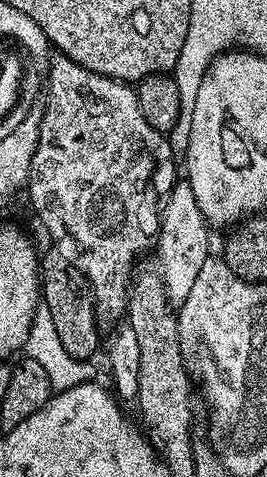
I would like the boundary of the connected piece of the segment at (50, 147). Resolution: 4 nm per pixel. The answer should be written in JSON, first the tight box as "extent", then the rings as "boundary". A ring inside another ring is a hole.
{"extent":[28,54,170,325],"boundary":[[[55,54],[49,60],[48,74],[44,79],[44,106],[42,109],[42,124],[40,125],[40,137],[36,145],[36,153],[32,157],[30,166],[30,177],[28,180],[28,192],[30,191],[30,203],[34,206],[34,211],[38,214],[40,222],[46,226],[46,231],[50,234],[53,250],[59,251],[84,277],[90,286],[90,292],[94,295],[94,312],[98,318],[99,324],[118,325],[123,322],[126,314],[126,297],[132,282],[132,276],[135,274],[136,266],[134,262],[145,253],[146,250],[155,246],[158,237],[158,224],[160,222],[160,199],[154,196],[154,191],[150,188],[150,182],[154,179],[154,170],[158,167],[161,159],[166,159],[170,155],[170,147],[166,144],[167,136],[158,131],[140,113],[138,104],[138,92],[131,84],[124,83],[120,79],[109,79],[100,73],[92,73],[80,65],[76,65],[66,55]]]}

